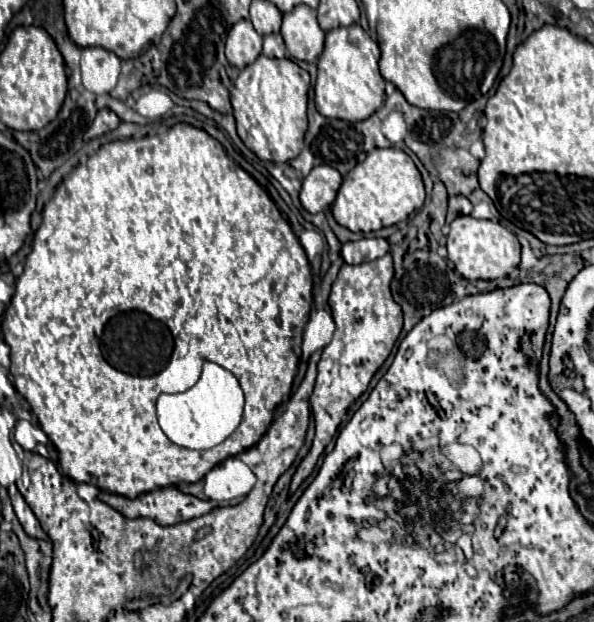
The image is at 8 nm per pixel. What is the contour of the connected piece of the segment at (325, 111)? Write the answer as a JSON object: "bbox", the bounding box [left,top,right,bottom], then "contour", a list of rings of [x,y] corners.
{"bbox":[315,24,385,122],"contour":[[[351,24],[347,28],[329,30],[325,36],[325,50],[317,62],[317,82],[315,82],[315,106],[327,118],[339,118],[349,122],[359,122],[369,118],[385,100],[385,80],[379,74],[379,44],[359,26]]]}

